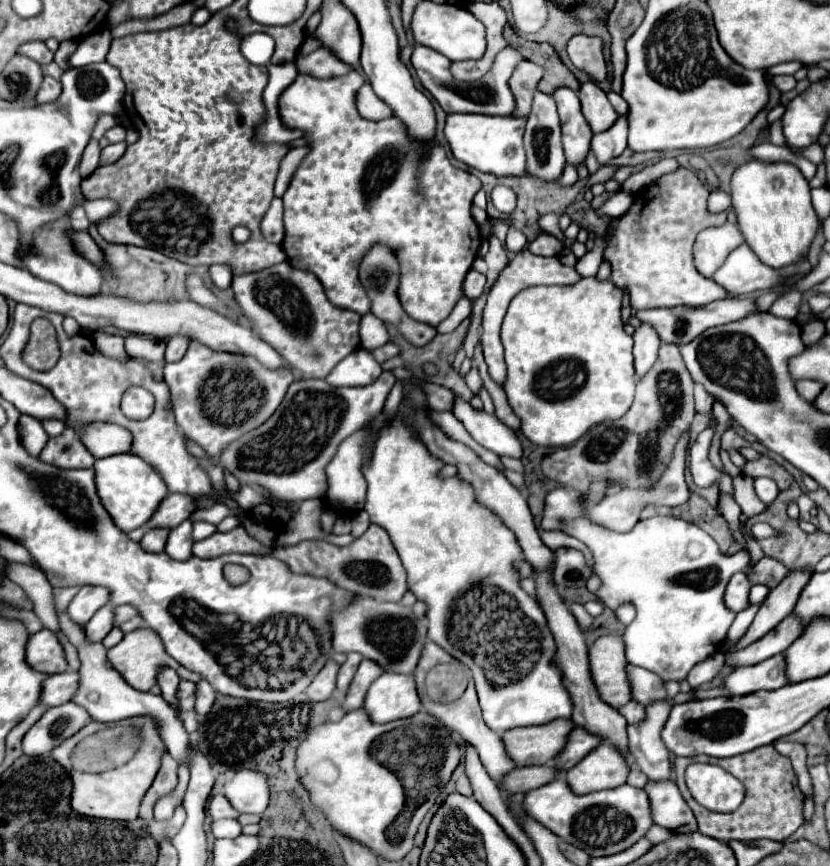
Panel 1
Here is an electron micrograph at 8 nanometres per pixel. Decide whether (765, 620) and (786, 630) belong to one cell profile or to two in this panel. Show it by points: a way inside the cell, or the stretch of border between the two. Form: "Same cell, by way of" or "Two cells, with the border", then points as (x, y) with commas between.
Two cells, with the border (731, 651), (743, 650), (750, 646), (750, 644), (757, 642), (768, 634), (770, 630), (778, 626), (784, 618), (793, 613)

